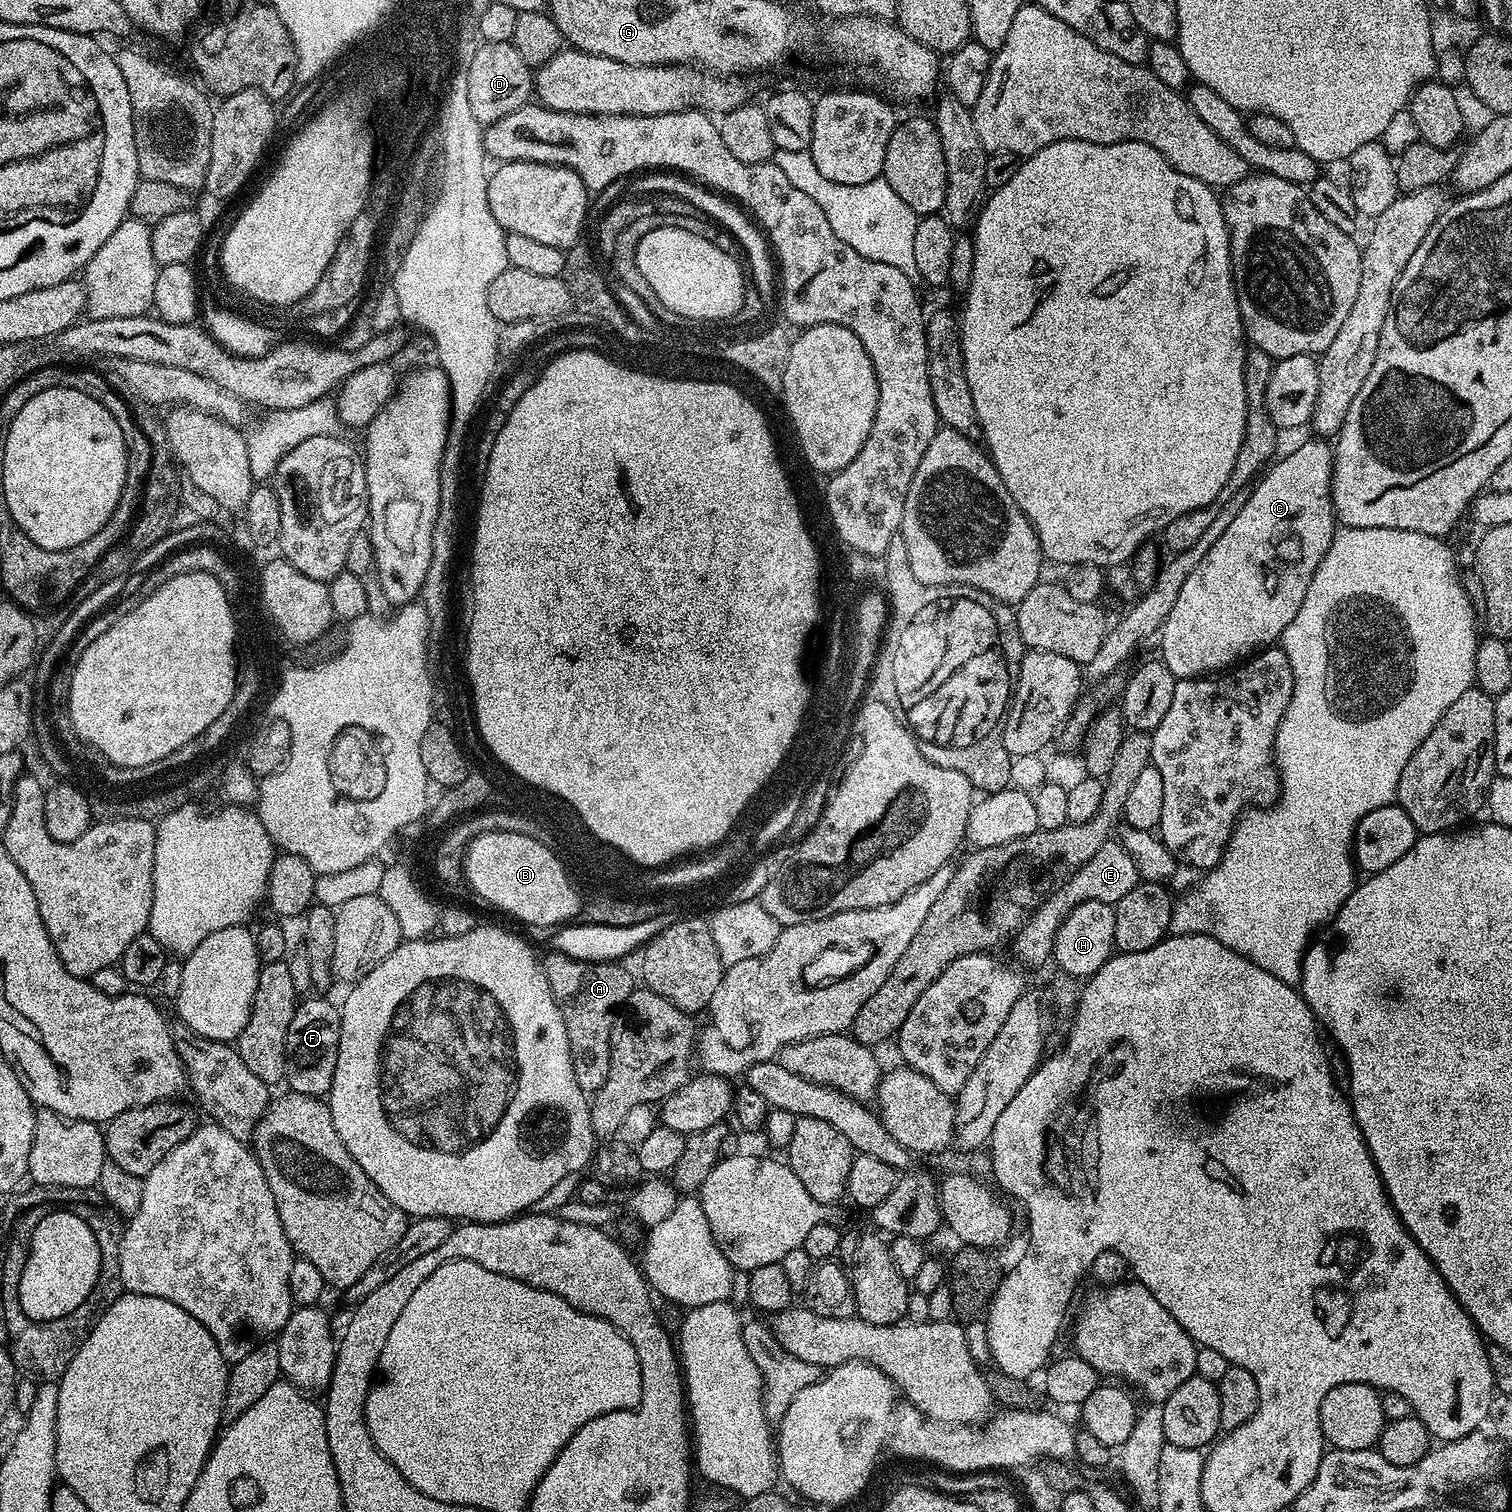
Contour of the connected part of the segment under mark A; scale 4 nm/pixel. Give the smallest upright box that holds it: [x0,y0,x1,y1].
[542,950,634,1094]

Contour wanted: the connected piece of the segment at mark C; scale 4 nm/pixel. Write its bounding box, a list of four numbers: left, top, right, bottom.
[1158,439,1338,678]

